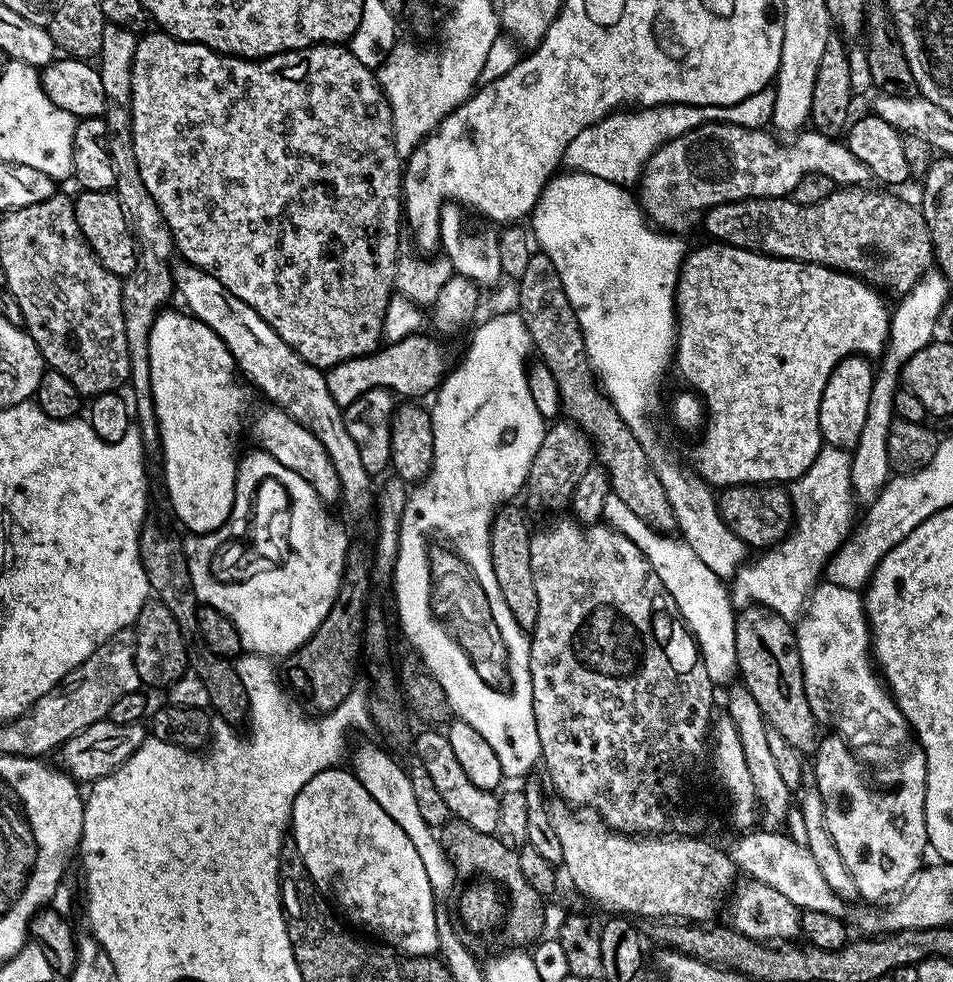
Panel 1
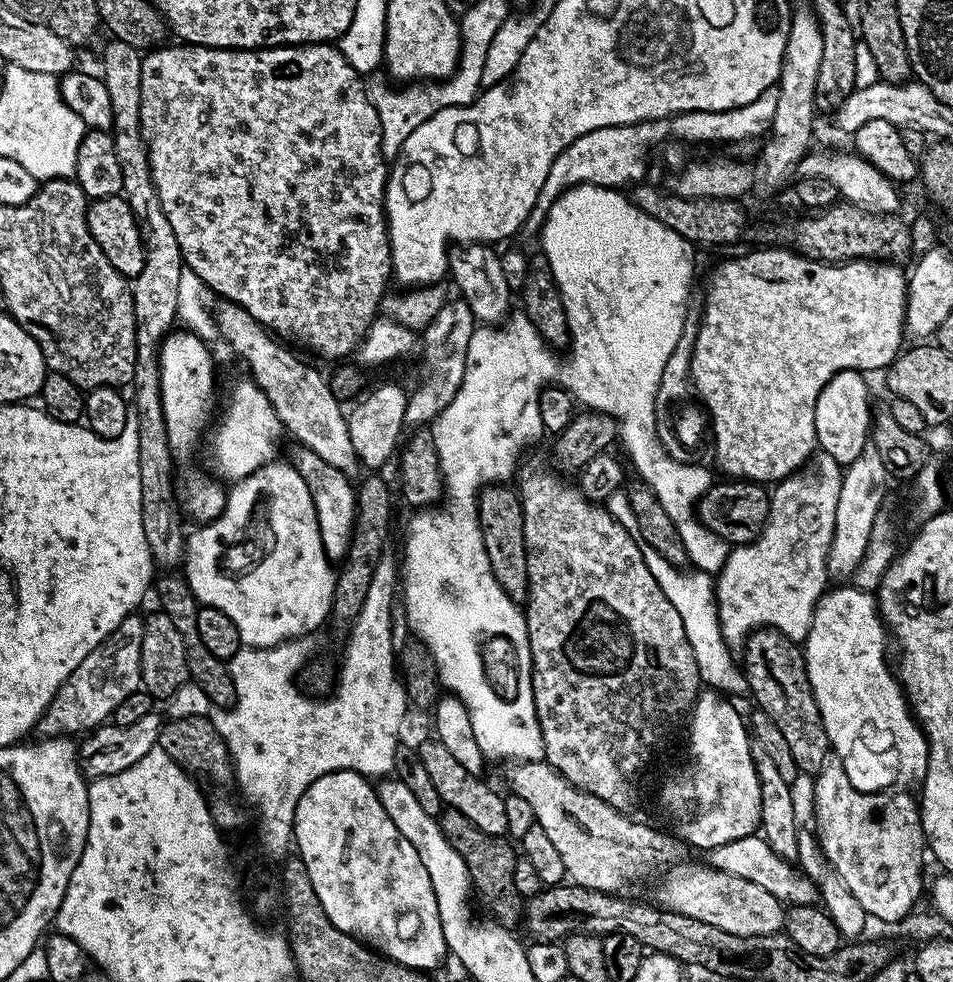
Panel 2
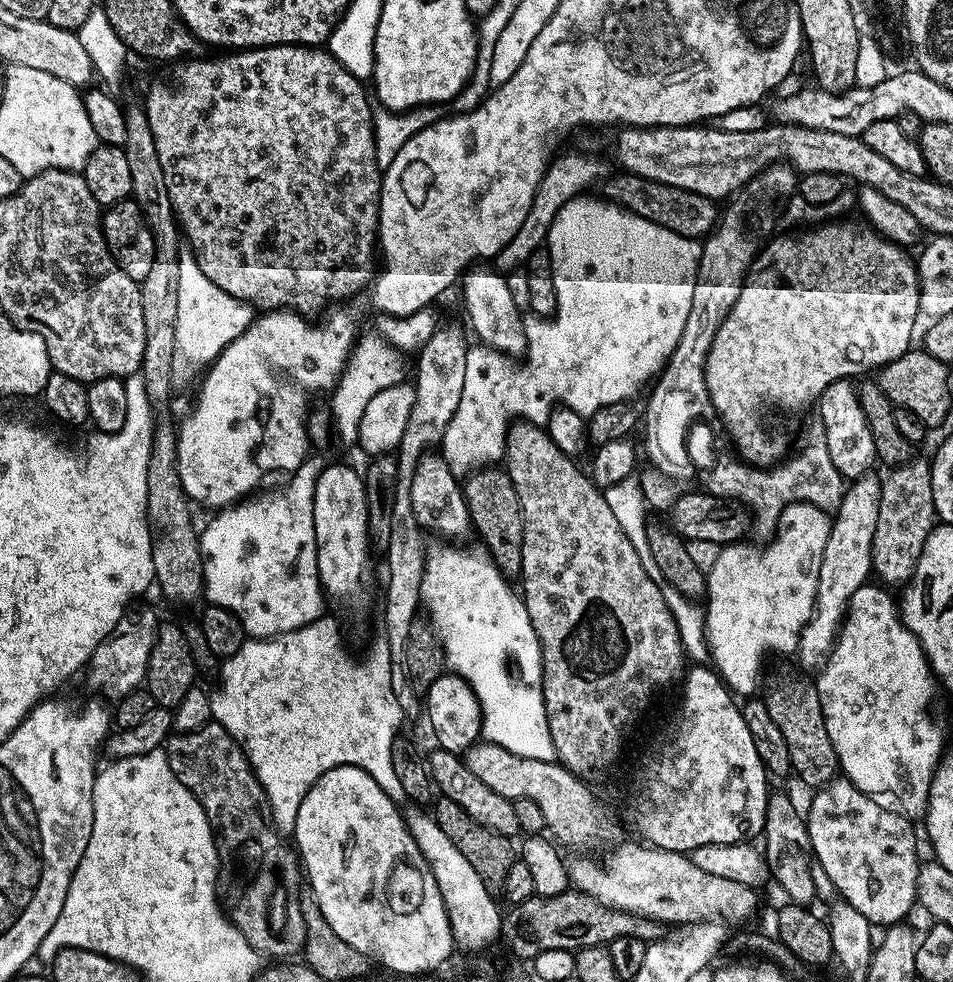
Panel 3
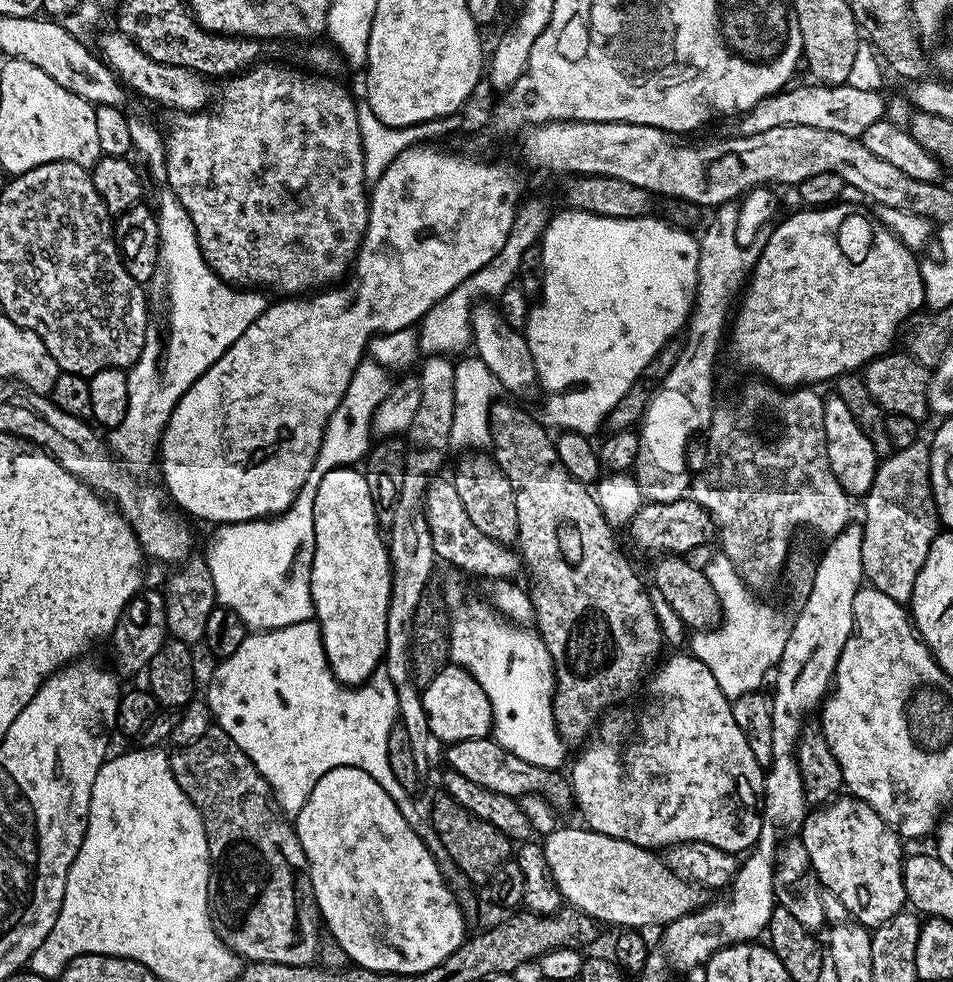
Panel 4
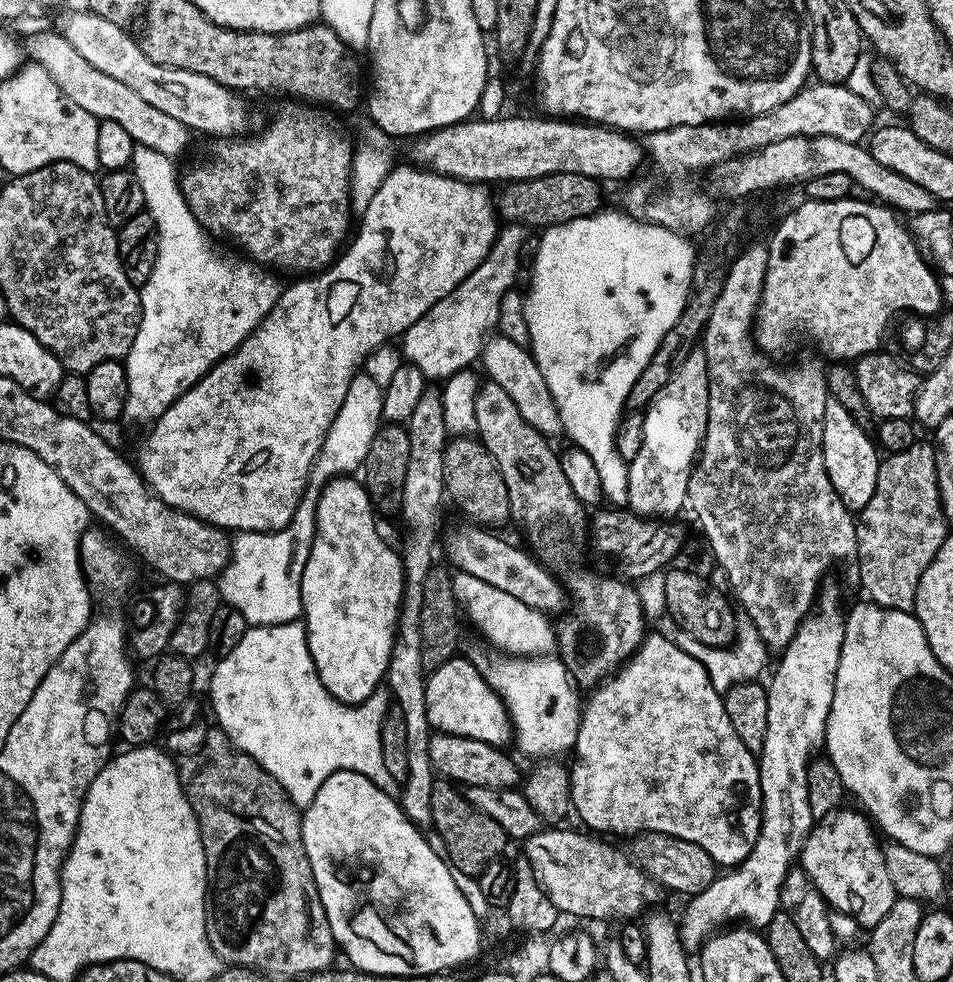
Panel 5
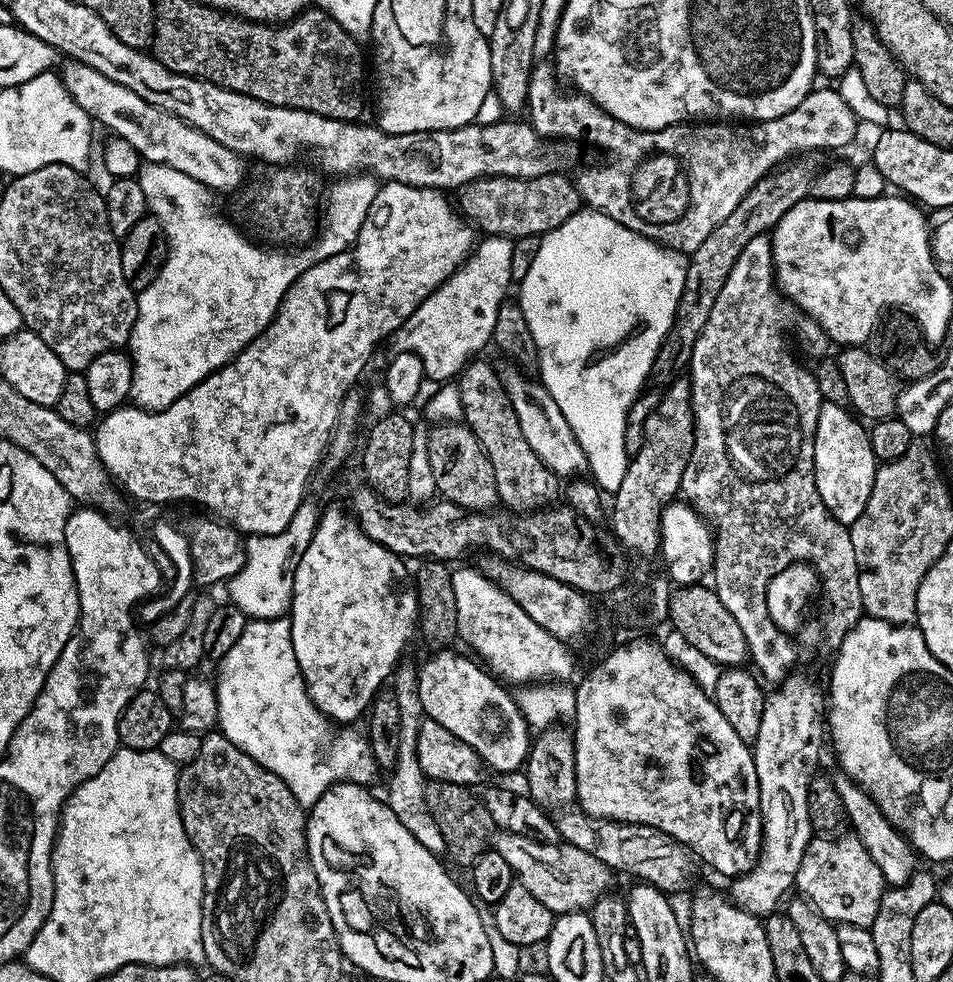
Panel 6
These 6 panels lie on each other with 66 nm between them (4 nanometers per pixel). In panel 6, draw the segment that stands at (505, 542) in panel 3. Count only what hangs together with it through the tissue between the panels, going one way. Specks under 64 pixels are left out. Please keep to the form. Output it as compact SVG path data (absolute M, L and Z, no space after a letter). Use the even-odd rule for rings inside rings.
M440 422L428 433L430 466L434 466L437 493L469 512L482 512L497 507L500 495L494 478L494 466L478 442L474 430L464 422Z

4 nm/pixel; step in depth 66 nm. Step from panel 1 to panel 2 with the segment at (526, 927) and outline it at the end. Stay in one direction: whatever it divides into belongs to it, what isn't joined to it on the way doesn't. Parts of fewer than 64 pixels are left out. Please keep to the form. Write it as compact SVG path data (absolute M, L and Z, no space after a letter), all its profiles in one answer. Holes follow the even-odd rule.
M445 807L438 819L440 829L446 835L447 841L454 850L458 850L466 862L473 881L482 880L482 885L479 883L476 890L488 900L489 906L492 907L492 918L498 924L504 920L513 920L517 925L523 913L524 898L515 884L515 864L518 854L510 846L512 844L505 839L480 832L468 818L463 817L453 808Z

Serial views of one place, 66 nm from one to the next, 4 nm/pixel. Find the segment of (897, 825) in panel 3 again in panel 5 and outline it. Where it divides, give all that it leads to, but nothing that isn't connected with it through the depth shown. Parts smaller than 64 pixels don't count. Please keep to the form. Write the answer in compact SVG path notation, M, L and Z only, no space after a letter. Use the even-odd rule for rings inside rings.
M837 811L813 827L806 838L804 848L800 851L798 862L814 882L816 889L824 895L824 901L827 904L837 912L845 912L846 915L853 916L857 925L871 926L882 922L882 918L886 918L897 907L896 887L890 880L890 870L884 857L884 848L876 841L878 832L873 821L863 811L844 811Z

